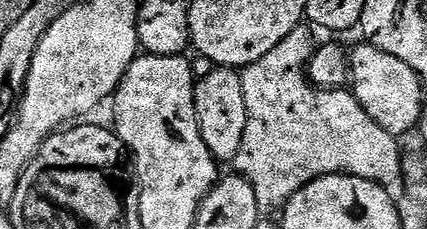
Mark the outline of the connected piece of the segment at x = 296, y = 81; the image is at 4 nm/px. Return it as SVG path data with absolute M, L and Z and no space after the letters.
M300 26L293 29L285 39L277 42L265 58L242 69L245 90L245 134L241 138L241 150L233 168L244 176L257 194L257 206L264 213L282 209L289 198L318 176L356 176L374 184L380 184L387 192L402 193L405 187L403 174L404 153L399 153L400 141L389 130L377 126L369 114L357 102L355 95L343 88L324 90L316 88L307 76L307 63L317 47L317 40L311 37L312 29Z

